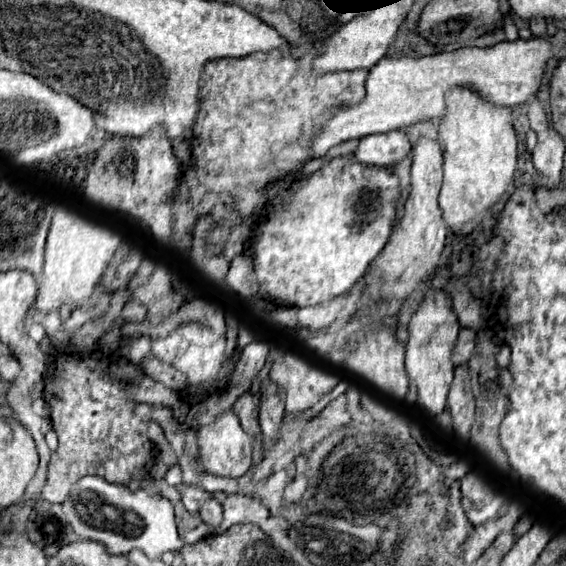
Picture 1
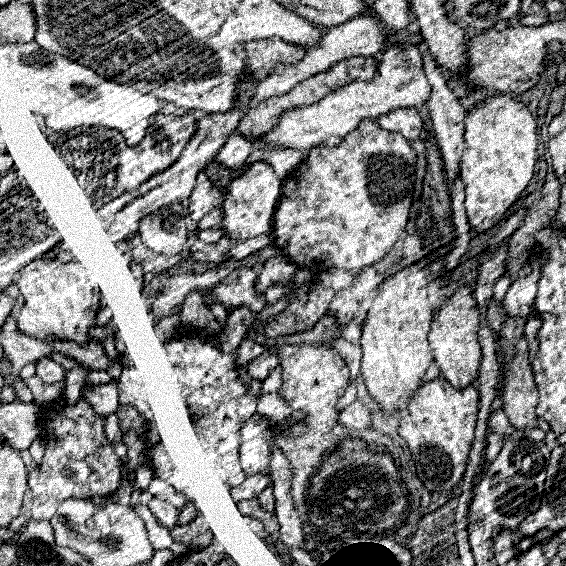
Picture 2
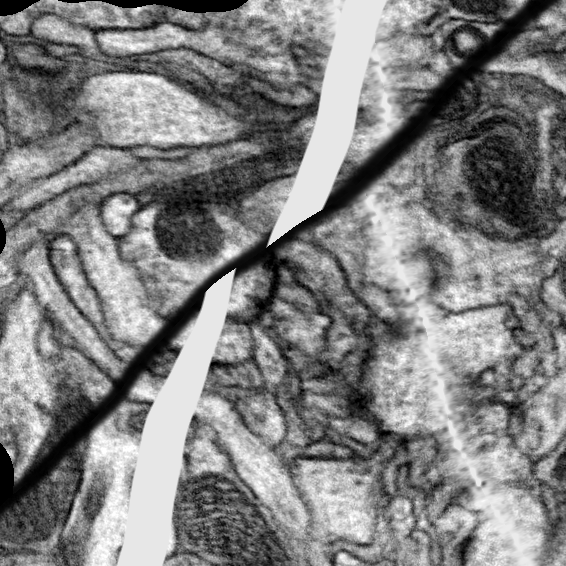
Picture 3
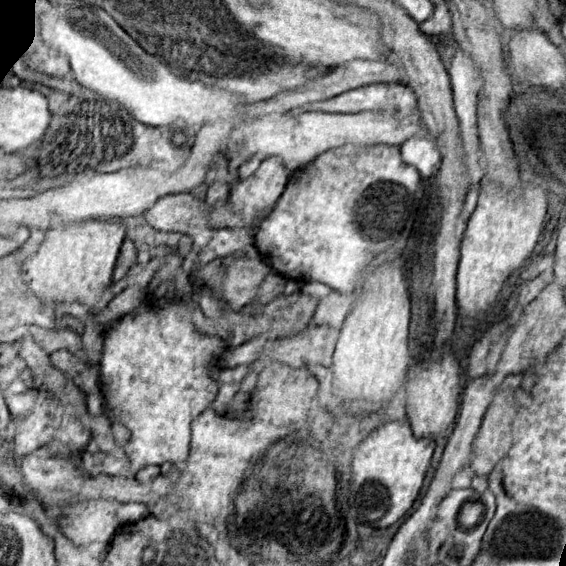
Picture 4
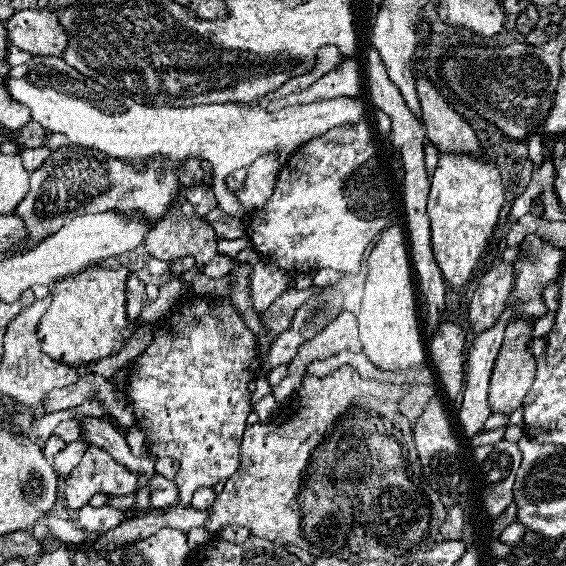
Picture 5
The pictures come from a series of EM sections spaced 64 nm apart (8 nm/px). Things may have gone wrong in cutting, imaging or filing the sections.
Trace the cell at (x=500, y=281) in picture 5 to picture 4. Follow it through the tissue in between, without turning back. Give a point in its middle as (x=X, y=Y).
(x=487, y=354)

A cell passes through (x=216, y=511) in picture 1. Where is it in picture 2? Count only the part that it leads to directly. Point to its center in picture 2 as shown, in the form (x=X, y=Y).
(x=188, y=514)

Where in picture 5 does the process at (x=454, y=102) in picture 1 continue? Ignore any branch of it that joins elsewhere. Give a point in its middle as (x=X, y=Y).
(x=465, y=200)

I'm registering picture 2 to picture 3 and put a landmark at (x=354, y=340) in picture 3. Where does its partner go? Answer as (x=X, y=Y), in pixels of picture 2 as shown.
(x=238, y=330)

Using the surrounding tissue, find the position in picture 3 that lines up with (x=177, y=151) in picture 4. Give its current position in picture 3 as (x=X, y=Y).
(x=201, y=428)

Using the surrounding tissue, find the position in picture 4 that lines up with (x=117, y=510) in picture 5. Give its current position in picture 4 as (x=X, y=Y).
(x=62, y=465)

